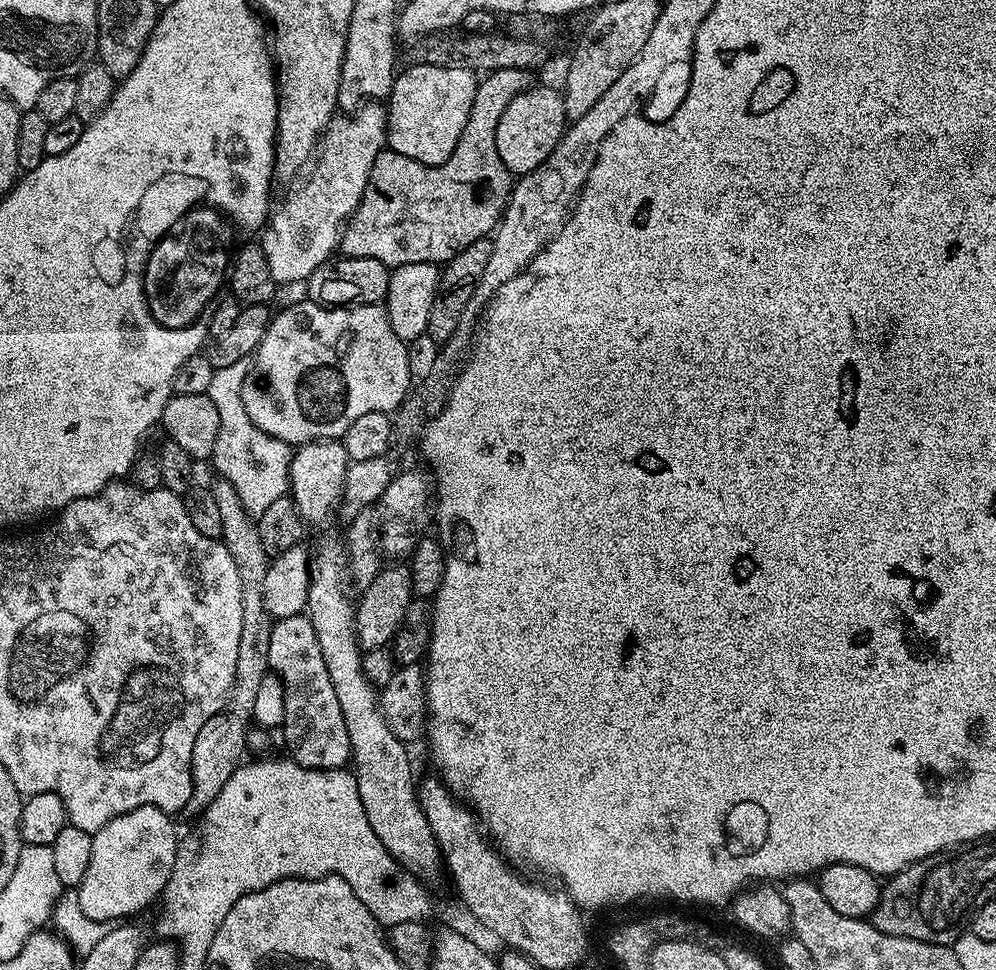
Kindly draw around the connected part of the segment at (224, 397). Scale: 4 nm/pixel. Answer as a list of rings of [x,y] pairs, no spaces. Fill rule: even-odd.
[[[248,360],[234,362],[231,366],[216,369],[210,382],[207,396],[218,409],[218,442],[210,464],[216,467],[215,475],[221,480],[229,480],[238,494],[242,506],[254,518],[260,517],[262,510],[267,510],[278,498],[289,495],[288,475],[292,465],[293,449],[286,442],[258,430],[244,409],[242,386],[250,371]]]

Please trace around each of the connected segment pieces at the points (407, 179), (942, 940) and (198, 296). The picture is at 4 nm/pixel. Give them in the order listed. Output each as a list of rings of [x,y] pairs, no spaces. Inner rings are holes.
[[[523,68],[498,69],[477,83],[474,102],[470,106],[470,118],[466,118],[466,130],[462,130],[458,146],[454,146],[454,154],[450,154],[446,162],[431,168],[391,150],[378,153],[360,204],[343,225],[338,245],[339,255],[378,258],[378,262],[390,270],[414,262],[443,266],[462,250],[466,250],[466,246],[491,237],[508,207],[508,197],[512,195],[514,183],[512,173],[502,170],[494,134],[502,110],[506,110],[514,97],[530,87],[527,74]]]
[[[947,850],[943,852],[935,852],[933,856],[927,856],[924,860],[919,860],[905,868],[903,872],[896,873],[883,885],[880,901],[878,906],[870,917],[870,923],[882,930],[886,934],[894,934],[895,936],[905,936],[906,938],[914,938],[915,940],[921,940],[922,942],[930,942],[931,944],[946,944],[951,945],[960,937],[960,935],[971,925],[972,915],[976,913],[980,908],[977,904],[974,904],[974,898],[968,896],[968,900],[964,904],[970,904],[970,906],[964,906],[946,916],[946,924],[944,926],[934,926],[930,924],[930,920],[924,916],[922,912],[922,906],[918,904],[918,896],[912,896],[914,890],[924,890],[928,880],[944,866],[950,866],[954,864],[954,856],[952,856]]]
[[[197,206],[188,215],[180,221],[174,234],[164,237],[159,245],[158,251],[153,256],[147,257],[142,283],[148,302],[148,310],[152,317],[162,326],[167,328],[184,328],[187,324],[193,324],[196,320],[201,319],[204,307],[217,299],[220,287],[222,289],[226,284],[226,277],[230,271],[230,258],[228,260],[228,240],[224,235],[227,234],[228,228],[224,225],[224,220],[220,217],[219,211],[213,210],[207,206]]]

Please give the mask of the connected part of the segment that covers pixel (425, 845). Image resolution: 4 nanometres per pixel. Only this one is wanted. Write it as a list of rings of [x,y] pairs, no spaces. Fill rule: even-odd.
[[[338,542],[338,544],[330,545],[329,548],[321,554],[320,561],[318,561],[317,564],[315,561],[314,567],[311,569],[310,579],[308,581],[308,606],[306,609],[306,615],[308,619],[312,621],[312,625],[314,626],[314,634],[316,635],[316,647],[318,649],[319,655],[324,655],[321,656],[322,662],[326,666],[326,670],[329,672],[330,682],[333,683],[334,693],[336,693],[336,695],[338,696],[338,703],[342,710],[342,718],[345,719],[346,730],[349,732],[349,742],[352,746],[350,760],[353,765],[356,763],[356,768],[354,767],[354,775],[356,777],[356,781],[358,782],[358,794],[362,798],[362,806],[366,810],[368,825],[372,827],[372,829],[374,830],[374,834],[377,836],[377,838],[380,839],[382,844],[386,846],[389,855],[394,860],[403,865],[403,867],[405,864],[405,866],[408,867],[405,869],[408,869],[411,873],[419,874],[421,877],[436,876],[439,874],[440,868],[442,872],[442,853],[440,850],[440,843],[436,841],[434,830],[430,826],[430,822],[428,821],[428,818],[424,813],[423,805],[420,804],[418,780],[415,780],[415,778],[412,777],[412,760],[410,757],[408,757],[407,750],[404,749],[407,748],[405,741],[399,740],[394,734],[394,730],[390,730],[390,726],[386,722],[386,718],[382,715],[382,713],[380,713],[380,697],[378,695],[377,685],[373,684],[372,681],[369,680],[366,673],[364,673],[364,657],[362,655],[360,643],[356,641],[356,604],[354,603],[353,597],[351,600],[351,598],[348,597],[344,591],[342,591],[344,582],[346,583],[347,574],[348,572],[346,569],[345,545],[340,542]]]

